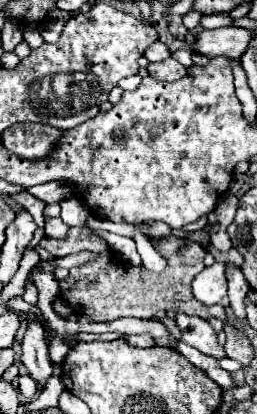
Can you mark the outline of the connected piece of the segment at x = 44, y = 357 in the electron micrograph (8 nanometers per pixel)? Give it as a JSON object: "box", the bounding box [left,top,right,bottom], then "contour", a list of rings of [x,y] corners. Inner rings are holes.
{"box":[22,321,52,387],"contour":[[[30,321],[28,331],[22,341],[22,363],[28,369],[30,377],[44,387],[46,379],[52,377],[52,363],[48,355],[48,345],[44,339],[44,327],[40,321]]]}

